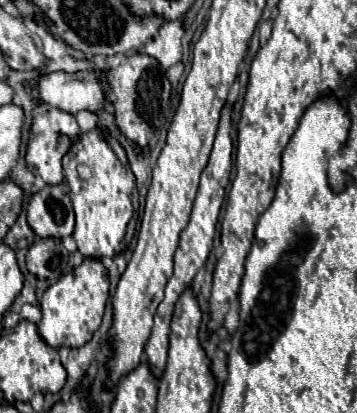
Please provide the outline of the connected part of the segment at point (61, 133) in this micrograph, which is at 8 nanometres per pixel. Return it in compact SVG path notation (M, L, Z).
M51 108L46 114L36 114L30 126L30 138L26 146L26 166L34 174L46 182L46 184L60 184L64 180L62 174L62 156L68 152L72 140L80 136L80 128L76 124L76 118L68 112L58 108Z

